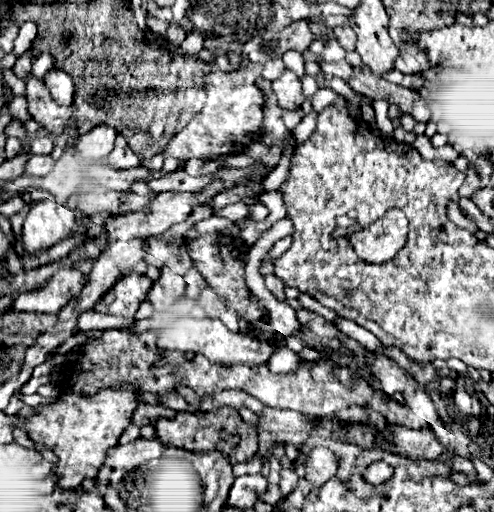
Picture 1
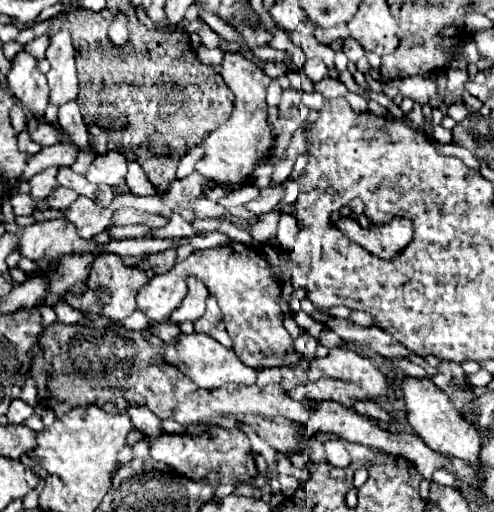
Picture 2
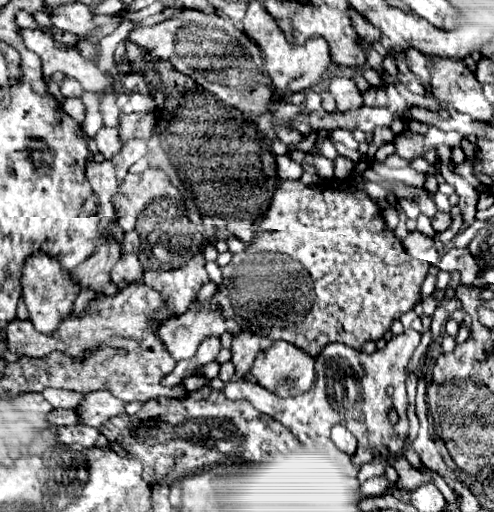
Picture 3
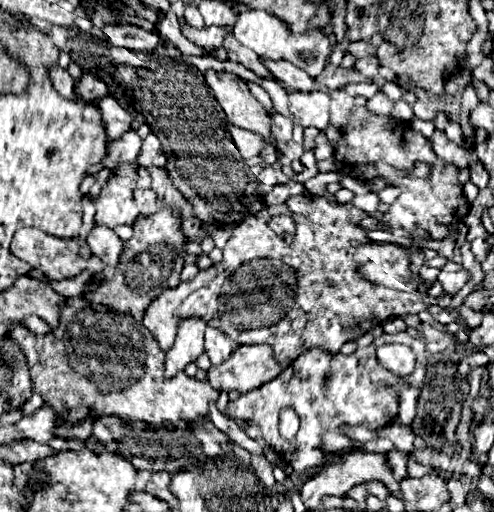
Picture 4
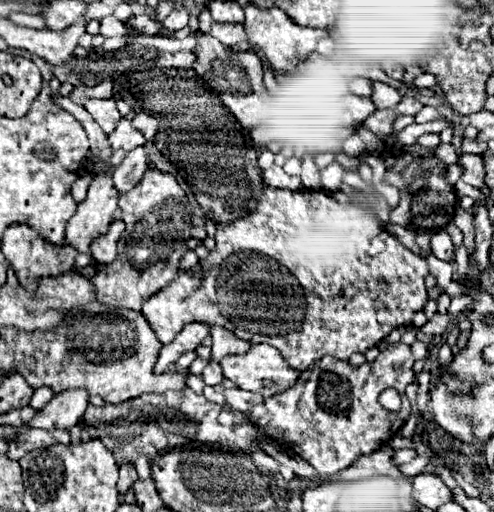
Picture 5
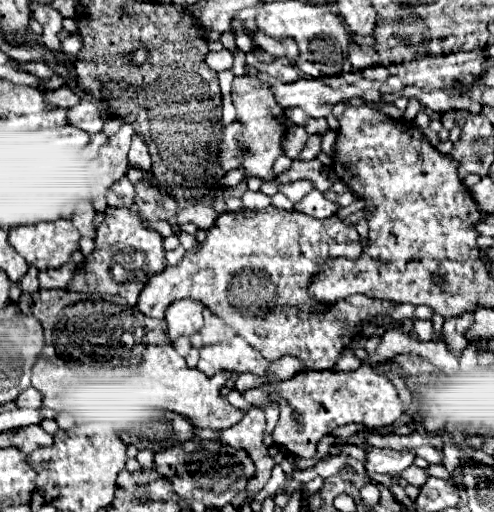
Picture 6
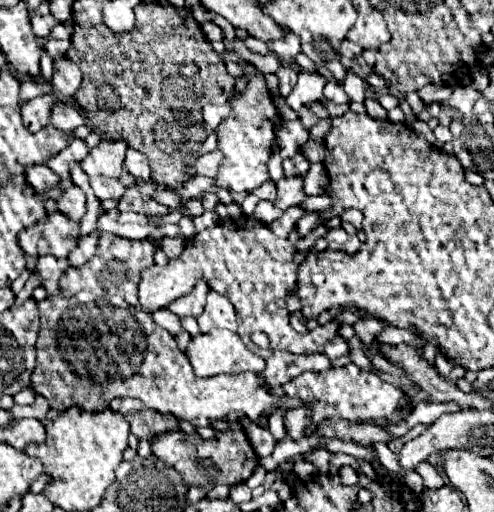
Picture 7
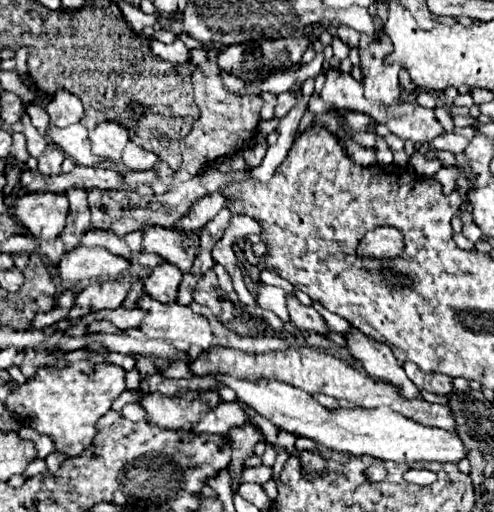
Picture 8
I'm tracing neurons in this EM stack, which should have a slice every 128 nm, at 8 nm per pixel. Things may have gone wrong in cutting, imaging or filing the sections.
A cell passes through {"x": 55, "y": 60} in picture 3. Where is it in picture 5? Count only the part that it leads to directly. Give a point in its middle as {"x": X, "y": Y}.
{"x": 58, "y": 47}

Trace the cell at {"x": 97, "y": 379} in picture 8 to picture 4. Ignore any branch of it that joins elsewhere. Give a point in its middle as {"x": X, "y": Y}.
{"x": 73, "y": 493}

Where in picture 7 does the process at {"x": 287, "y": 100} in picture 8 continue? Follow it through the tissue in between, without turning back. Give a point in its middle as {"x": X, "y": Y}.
{"x": 288, "y": 78}

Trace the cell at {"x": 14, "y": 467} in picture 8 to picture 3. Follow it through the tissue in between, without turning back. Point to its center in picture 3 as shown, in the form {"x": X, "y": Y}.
{"x": 7, "y": 502}

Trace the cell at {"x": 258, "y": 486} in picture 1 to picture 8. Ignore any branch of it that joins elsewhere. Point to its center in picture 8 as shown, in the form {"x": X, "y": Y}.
{"x": 262, "y": 475}

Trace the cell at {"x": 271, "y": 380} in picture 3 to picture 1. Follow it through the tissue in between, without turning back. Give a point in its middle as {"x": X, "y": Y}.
{"x": 209, "y": 337}

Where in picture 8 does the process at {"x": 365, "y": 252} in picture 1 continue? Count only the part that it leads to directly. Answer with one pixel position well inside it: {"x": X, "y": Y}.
{"x": 380, "y": 244}

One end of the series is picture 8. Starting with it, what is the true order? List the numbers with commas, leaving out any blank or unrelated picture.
8, 1, 2, 7, 6, 4, 5, 3

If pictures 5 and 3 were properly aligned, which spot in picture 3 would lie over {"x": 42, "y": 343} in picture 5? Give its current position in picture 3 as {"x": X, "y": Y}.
{"x": 50, "y": 359}

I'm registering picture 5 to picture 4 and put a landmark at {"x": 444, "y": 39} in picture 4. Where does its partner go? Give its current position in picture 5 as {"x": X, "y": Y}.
{"x": 466, "y": 67}

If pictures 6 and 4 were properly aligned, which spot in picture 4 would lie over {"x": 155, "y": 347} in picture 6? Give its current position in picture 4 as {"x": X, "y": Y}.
{"x": 161, "y": 361}

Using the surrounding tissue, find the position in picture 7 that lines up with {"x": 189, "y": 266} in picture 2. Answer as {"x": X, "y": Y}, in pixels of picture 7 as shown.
{"x": 189, "y": 253}

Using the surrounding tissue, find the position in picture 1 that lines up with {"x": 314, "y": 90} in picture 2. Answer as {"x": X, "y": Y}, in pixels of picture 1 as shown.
{"x": 317, "y": 89}

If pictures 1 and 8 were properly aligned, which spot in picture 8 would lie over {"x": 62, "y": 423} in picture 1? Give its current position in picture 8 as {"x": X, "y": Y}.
{"x": 49, "y": 414}

